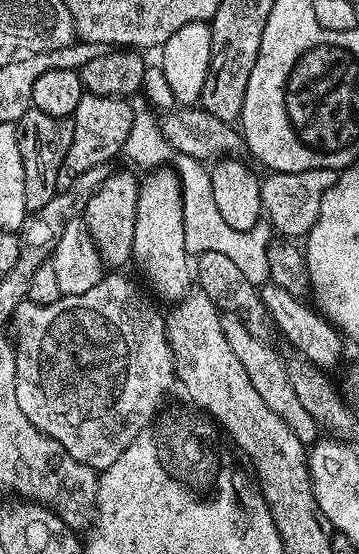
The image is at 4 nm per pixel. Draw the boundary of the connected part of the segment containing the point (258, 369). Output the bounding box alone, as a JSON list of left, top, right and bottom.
[220,313,318,447]

